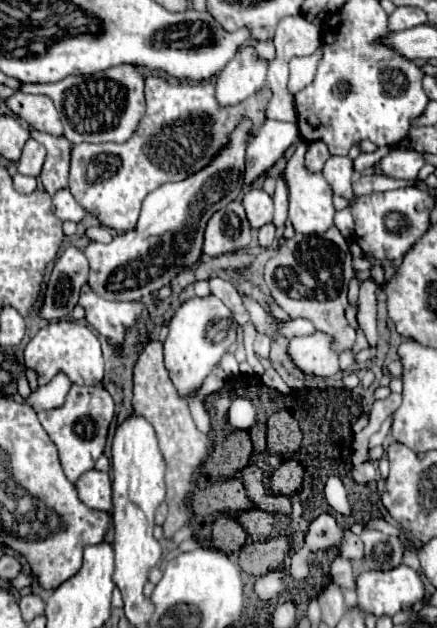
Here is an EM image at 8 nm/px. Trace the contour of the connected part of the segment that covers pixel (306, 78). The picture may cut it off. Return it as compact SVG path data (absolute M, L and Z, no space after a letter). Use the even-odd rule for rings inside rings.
M317 49L311 57L293 57L289 61L289 71L291 71L289 93L291 95L299 93L313 79L313 73L317 69L317 57L321 57L321 49Z

